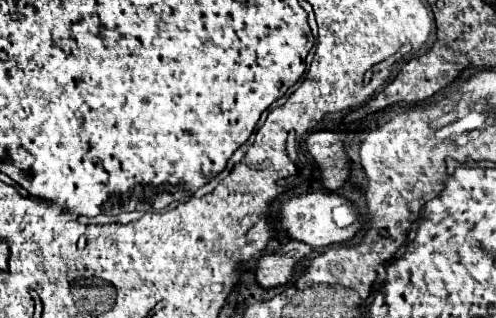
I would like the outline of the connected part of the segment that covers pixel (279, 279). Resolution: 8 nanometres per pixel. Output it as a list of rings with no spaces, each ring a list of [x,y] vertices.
[[[289,241],[285,245],[285,251],[277,251],[277,253],[269,253],[263,255],[257,265],[255,265],[255,279],[261,287],[277,287],[277,285],[285,285],[297,263],[311,253],[311,247],[305,243],[297,243],[297,241]]]

